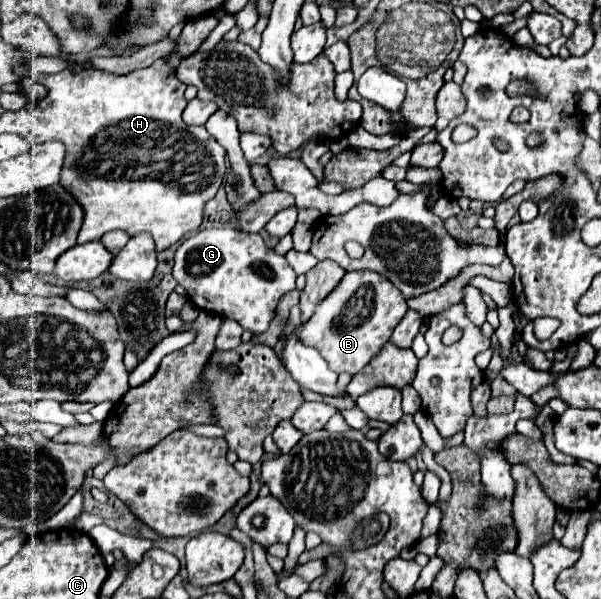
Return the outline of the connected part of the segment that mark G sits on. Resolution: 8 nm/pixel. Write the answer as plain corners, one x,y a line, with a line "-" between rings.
212,227
194,233
176,249
174,279
188,291
196,307
234,319
242,329
258,335
274,319
278,301
294,289
296,273
282,255
264,245
260,235

